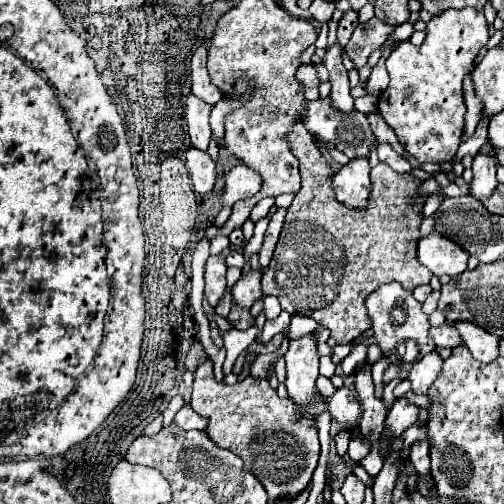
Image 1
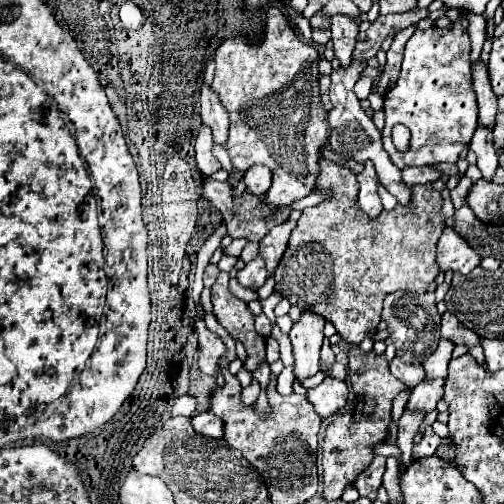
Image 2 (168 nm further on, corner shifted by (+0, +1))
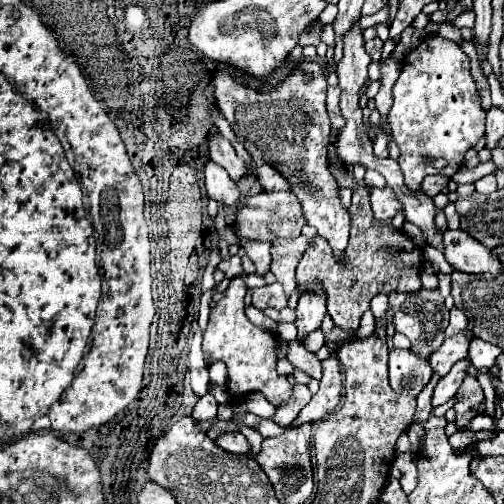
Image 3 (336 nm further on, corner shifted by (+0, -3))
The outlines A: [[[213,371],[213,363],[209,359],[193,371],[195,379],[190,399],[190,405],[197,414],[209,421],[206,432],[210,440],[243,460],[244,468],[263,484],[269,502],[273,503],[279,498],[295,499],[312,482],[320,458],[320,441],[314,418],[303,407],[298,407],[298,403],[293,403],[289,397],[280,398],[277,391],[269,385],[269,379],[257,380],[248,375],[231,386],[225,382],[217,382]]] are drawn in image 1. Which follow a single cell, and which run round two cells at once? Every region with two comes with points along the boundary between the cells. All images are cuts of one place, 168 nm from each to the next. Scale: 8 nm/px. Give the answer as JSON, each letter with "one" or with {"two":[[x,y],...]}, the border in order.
{"A":"one"}

